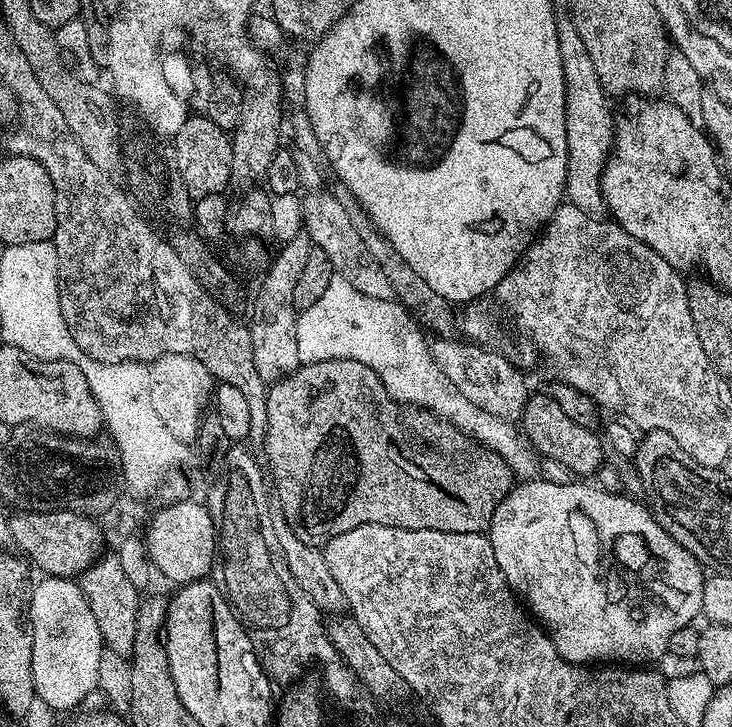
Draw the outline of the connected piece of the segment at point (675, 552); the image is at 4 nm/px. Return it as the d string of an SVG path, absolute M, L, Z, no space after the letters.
M547 478L517 483L510 495L498 502L498 510L494 510L492 523L486 529L488 541L494 546L494 558L498 558L498 566L512 591L542 625L554 642L558 654L571 664L592 666L597 662L615 662L620 666L648 666L651 665L651 660L652 663L658 662L662 654L668 652L674 630L682 630L682 626L693 623L697 619L695 616L701 615L705 569L658 523L656 517L639 499L628 494L610 494L597 488L592 482L572 483L576 484L555 484Z

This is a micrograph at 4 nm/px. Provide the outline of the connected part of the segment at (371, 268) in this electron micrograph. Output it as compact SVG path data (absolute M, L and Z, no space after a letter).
M326 190L313 191L304 197L306 198L302 202L301 224L303 231L311 238L313 247L325 251L333 271L346 278L346 282L349 282L354 290L359 290L370 298L391 299L393 293L386 274L370 254L365 239L359 237L358 228L354 226L342 202L338 202L336 196Z

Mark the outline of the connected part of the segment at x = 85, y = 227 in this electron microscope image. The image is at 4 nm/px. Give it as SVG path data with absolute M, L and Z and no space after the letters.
M50 114L50 116L54 118L54 136L46 144L42 142L42 144L36 146L36 150L34 150L34 154L36 154L34 162L42 162L42 166L46 166L46 174L50 174L50 182L54 182L54 190L56 191L54 194L56 233L53 234L51 242L56 247L56 257L58 258L58 298L62 306L62 318L66 322L66 326L70 330L74 342L78 342L78 346L90 358L94 358L98 362L106 362L107 364L117 364L118 362L126 362L127 360L151 362L162 358L166 354L190 354L190 358L198 358L198 362L202 362L202 366L206 366L206 370L210 370L213 381L234 386L246 397L246 403L250 410L250 437L253 441L256 440L256 442L263 441L269 385L258 374L258 366L254 364L254 346L252 345L252 339L247 327L243 323L240 325L224 309L227 307L203 288L194 278L194 274L190 274L190 270L184 265L182 258L178 258L178 254L172 249L171 243L167 239L163 240L136 213L137 205L134 203L133 197L123 187L120 189L112 181L115 179L110 178L109 173L98 170L98 166L94 166L94 162L90 162L90 158L86 158L86 150L82 150L82 146L74 138L70 126L66 126L66 118L62 118L62 114Z

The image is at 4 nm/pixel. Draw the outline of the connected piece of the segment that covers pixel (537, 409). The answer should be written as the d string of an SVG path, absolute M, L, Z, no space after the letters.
M547 391L540 392L537 396L536 393L529 395L522 417L522 431L528 437L529 444L545 461L553 460L554 463L561 464L566 471L576 475L573 477L591 477L605 463L605 441L601 437L599 440L593 429L573 422Z

